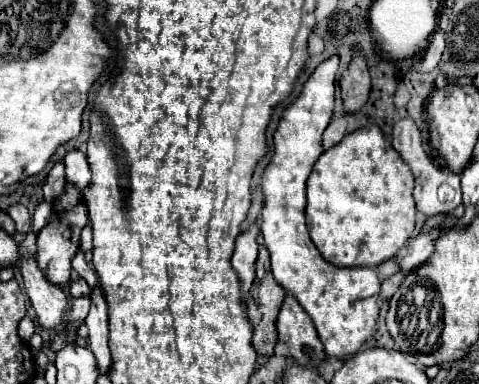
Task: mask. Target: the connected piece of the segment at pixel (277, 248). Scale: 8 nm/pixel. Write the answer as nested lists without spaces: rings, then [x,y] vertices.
[[[338,55],[322,61],[302,85],[296,101],[282,111],[282,117],[274,131],[272,161],[260,177],[260,187],[264,193],[260,229],[264,235],[264,245],[270,251],[272,275],[284,287],[284,291],[296,297],[302,309],[312,317],[326,353],[332,357],[350,357],[358,353],[360,347],[376,331],[380,313],[380,279],[374,269],[348,269],[326,263],[324,257],[320,257],[320,251],[310,241],[304,215],[306,181],[316,159],[324,153],[322,133],[330,123],[334,111],[338,67]]]

